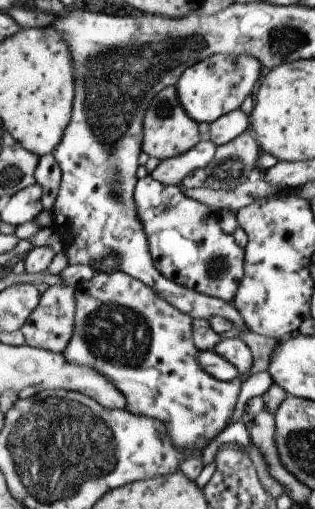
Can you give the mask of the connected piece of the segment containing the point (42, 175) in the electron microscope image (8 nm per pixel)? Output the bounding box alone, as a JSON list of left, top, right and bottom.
[33,153,60,210]

